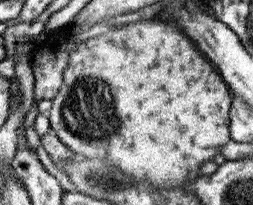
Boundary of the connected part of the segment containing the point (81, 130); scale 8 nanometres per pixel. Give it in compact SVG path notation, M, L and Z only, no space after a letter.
M153 17L146 21L136 21L110 28L106 33L94 36L86 42L76 45L76 52L72 53L72 64L68 60L68 72L63 72L64 88L60 87L60 96L52 99L51 109L48 111L51 130L67 146L70 151L81 154L86 158L101 158L113 167L119 168L132 183L144 181L150 183L154 189L174 189L180 185L192 182L200 172L200 166L208 160L213 160L221 153L221 149L230 141L230 110L232 92L227 81L220 78L212 64L208 64L202 54L196 50L194 42L188 40L176 26L166 22L156 22Z

